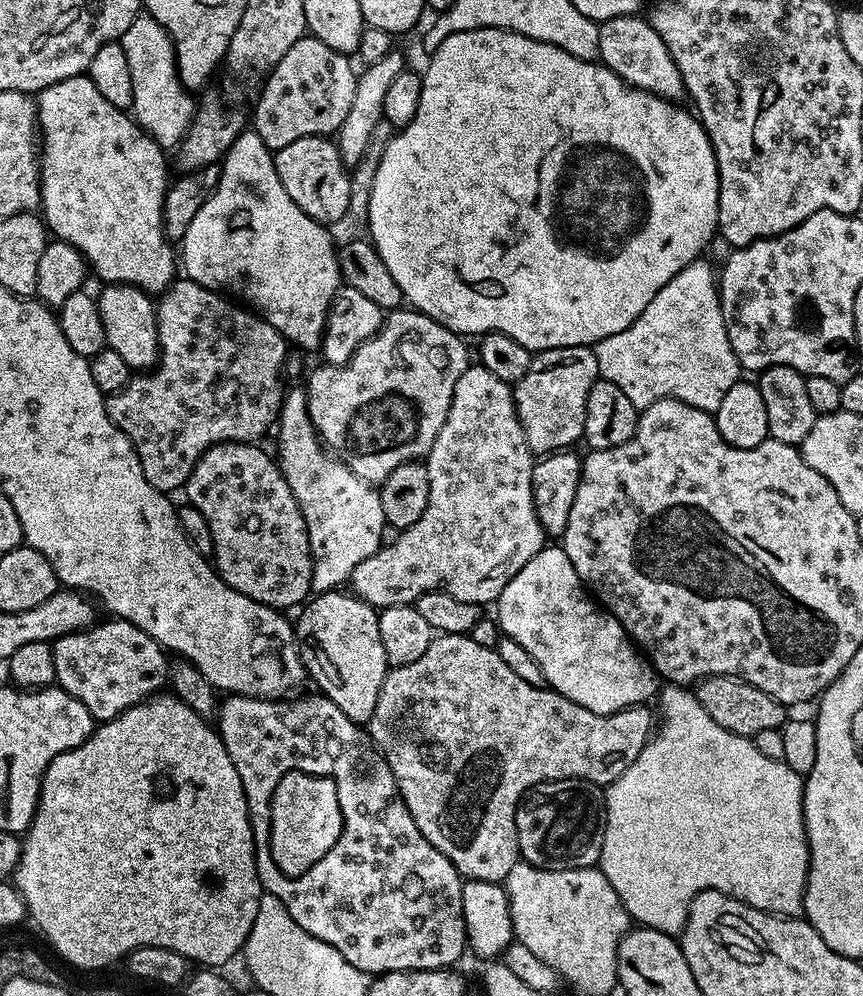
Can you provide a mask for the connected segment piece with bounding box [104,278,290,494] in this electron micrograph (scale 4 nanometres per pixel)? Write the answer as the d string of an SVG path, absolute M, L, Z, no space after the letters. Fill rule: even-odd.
M187 278L173 279L172 283L164 289L156 304L156 325L158 326L160 354L154 367L151 370L144 370L133 375L124 387L117 392L111 393L105 399L106 414L114 422L114 426L118 426L118 430L122 430L126 434L126 438L130 438L130 442L140 459L142 474L146 478L146 482L150 482L150 486L154 486L159 492L172 494L175 488L176 491L183 489L196 463L205 459L207 452L204 451L207 448L212 448L215 444L224 444L227 440L230 442L229 445L232 446L259 441L259 436L271 424L273 427L274 421L279 417L280 406L283 404L286 395L283 376L284 359L288 356L288 348L290 349L289 341L284 339L281 332L274 330L274 326L270 326L270 322L264 319L263 315L257 314L255 311L252 311L253 313L247 312L246 309L239 308L238 305L231 304L231 302L236 303L229 299L227 295L210 290L193 280Z

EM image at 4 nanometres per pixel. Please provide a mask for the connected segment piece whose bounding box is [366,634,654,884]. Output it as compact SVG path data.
M440 634L430 642L430 646L426 646L422 658L389 671L388 677L382 682L382 694L378 694L378 706L374 706L374 714L368 719L366 731L371 736L372 743L380 749L388 769L394 774L398 790L406 802L406 810L410 810L410 818L414 818L414 826L418 826L422 838L426 838L430 846L437 848L455 866L461 877L499 884L506 878L506 874L510 874L510 870L514 870L514 866L520 860L516 808L526 793L546 780L589 780L591 784L601 786L613 784L628 769L630 762L634 762L634 758L642 754L642 750L654 735L654 712L650 709L648 706L637 706L623 708L621 712L605 716L594 714L594 710L586 710L586 706L570 702L565 696L547 686L542 688L530 686L530 682L518 678L518 674L514 674L514 670L510 670L510 666L502 662L495 648L480 646L472 641L468 634L463 636Z

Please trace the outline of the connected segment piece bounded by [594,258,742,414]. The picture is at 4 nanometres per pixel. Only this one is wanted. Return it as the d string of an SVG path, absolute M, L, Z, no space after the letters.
M697 258L690 261L678 274L674 274L674 278L670 278L670 282L666 282L666 286L662 286L662 290L658 290L658 294L654 294L654 298L650 298L650 306L638 314L630 327L610 338L602 338L594 346L601 377L614 382L614 386L618 386L618 390L634 402L637 410L646 409L659 400L674 398L703 412L715 414L718 406L722 406L722 398L726 398L726 390L741 379L742 369L730 346L726 322L722 318L718 278L714 268L712 272L713 265L705 260Z

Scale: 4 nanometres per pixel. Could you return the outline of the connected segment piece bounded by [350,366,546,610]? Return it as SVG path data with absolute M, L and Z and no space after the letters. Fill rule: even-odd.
M469 366L462 374L462 378L458 378L458 386L454 386L454 394L446 414L446 422L442 422L442 430L438 430L438 438L434 438L434 446L428 451L426 457L428 473L430 474L430 502L426 506L426 510L422 510L422 518L418 518L418 522L414 522L414 526L403 529L400 537L393 545L381 546L374 554L370 554L370 558L366 558L364 562L358 564L350 577L351 595L357 596L359 600L366 601L367 604L371 604L377 610L383 610L390 606L402 606L403 604L415 605L416 599L430 590L442 590L446 594L454 594L456 600L487 606L488 603L488 605L491 605L500 599L506 582L510 582L510 578L514 578L514 574L518 570L522 570L522 566L526 566L526 562L530 562L530 558L545 547L546 537L538 522L538 514L534 510L534 498L532 497L534 453L528 449L520 419L516 413L516 403L512 398L512 390L513 385L502 382L502 378L490 374L490 370L479 366Z

